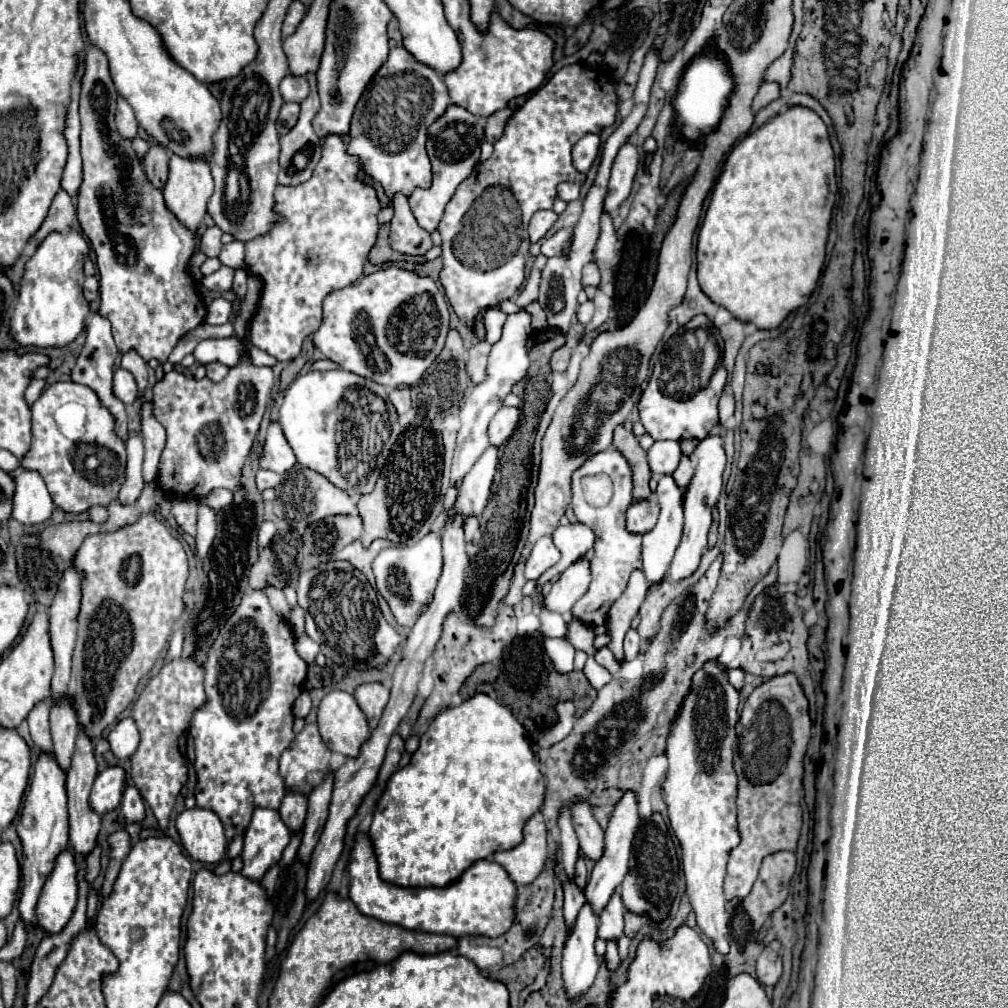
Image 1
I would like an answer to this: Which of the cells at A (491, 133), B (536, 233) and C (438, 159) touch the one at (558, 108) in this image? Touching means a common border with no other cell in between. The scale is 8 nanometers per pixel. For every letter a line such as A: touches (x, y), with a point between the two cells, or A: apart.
A: touches (504, 127)
B: touches (530, 219)
C: touches (454, 193)

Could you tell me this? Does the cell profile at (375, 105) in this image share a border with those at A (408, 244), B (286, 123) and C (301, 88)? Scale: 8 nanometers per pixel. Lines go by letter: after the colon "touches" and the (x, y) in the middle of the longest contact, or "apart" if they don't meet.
A: touches (397, 194)
B: apart
C: apart

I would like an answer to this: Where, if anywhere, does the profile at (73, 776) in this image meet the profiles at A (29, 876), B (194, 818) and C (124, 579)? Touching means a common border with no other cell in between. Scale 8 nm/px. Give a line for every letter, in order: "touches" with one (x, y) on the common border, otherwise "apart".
A: touches (67, 809)
B: apart
C: touches (86, 733)

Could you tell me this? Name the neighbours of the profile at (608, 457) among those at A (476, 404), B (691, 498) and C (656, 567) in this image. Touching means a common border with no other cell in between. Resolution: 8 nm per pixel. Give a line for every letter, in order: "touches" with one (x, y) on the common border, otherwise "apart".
A: apart
B: apart
C: touches (640, 552)

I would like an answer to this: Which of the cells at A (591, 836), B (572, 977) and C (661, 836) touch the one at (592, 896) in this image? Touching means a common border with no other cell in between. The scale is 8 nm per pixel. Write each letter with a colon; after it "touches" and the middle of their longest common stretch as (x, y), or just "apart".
A: touches (604, 847)
B: touches (591, 908)
C: touches (629, 856)

